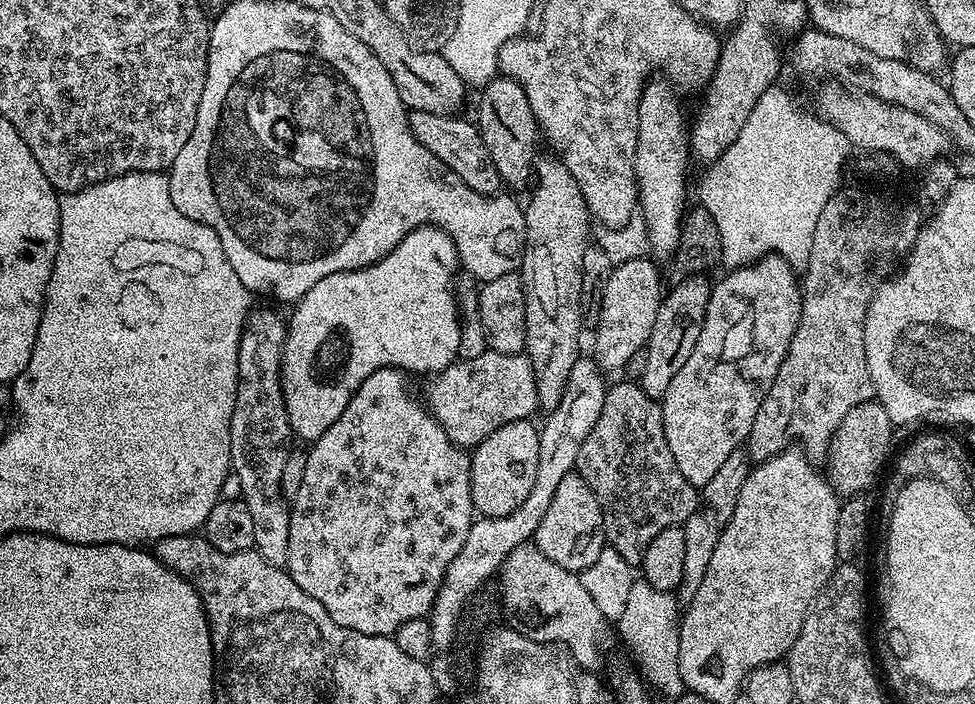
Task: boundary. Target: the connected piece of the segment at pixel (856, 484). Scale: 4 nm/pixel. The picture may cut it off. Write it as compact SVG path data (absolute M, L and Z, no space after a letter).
M879 402L860 404L854 410L850 410L850 414L846 414L846 418L840 420L836 431L830 436L832 453L828 456L826 476L832 481L841 497L847 498L867 493L869 491L867 488L876 479L878 479L877 481L881 479L882 473L889 463L888 451L892 448L892 431L894 431L894 425L890 414L886 414L886 410Z

